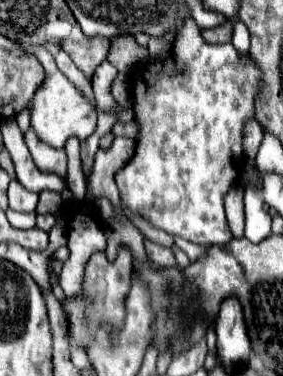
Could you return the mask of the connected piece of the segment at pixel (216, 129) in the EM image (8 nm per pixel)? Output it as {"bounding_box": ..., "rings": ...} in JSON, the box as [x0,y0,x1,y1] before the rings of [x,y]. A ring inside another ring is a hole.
{"bounding_box":[115,20,262,244],"rings":[[[195,20],[183,24],[173,44],[173,58],[179,68],[175,76],[151,76],[147,68],[139,68],[137,78],[135,74],[131,78],[133,110],[141,134],[135,156],[115,174],[115,182],[125,206],[147,218],[155,228],[163,228],[167,234],[195,244],[225,244],[233,236],[225,218],[223,196],[243,168],[241,132],[243,122],[253,116],[253,98],[262,84],[261,71],[251,58],[241,60],[233,44],[207,44]]]}

